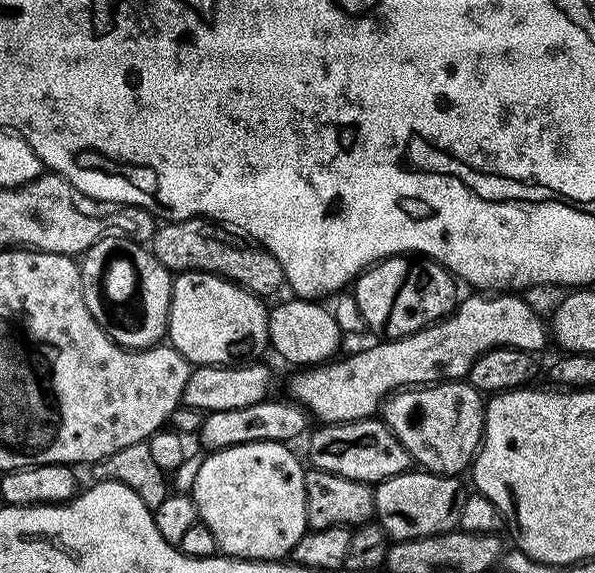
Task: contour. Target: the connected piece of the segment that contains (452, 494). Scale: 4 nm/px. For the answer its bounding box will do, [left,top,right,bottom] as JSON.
[374,468,464,542]

